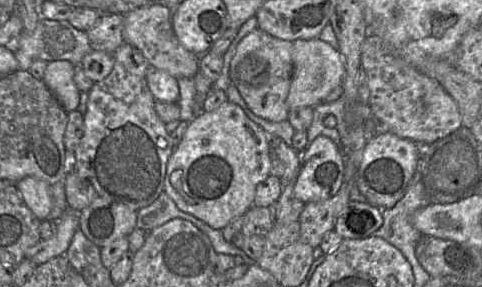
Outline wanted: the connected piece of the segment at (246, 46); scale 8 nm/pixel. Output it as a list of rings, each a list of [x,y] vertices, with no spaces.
[[[256,27],[238,44],[230,62],[231,84],[238,89],[253,114],[271,122],[288,120],[287,97],[293,72],[292,44]]]

